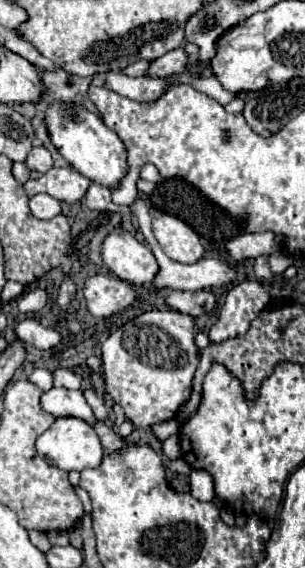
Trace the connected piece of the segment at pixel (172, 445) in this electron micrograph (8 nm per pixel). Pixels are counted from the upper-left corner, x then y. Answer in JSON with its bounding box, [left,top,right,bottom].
[162,435,180,459]

